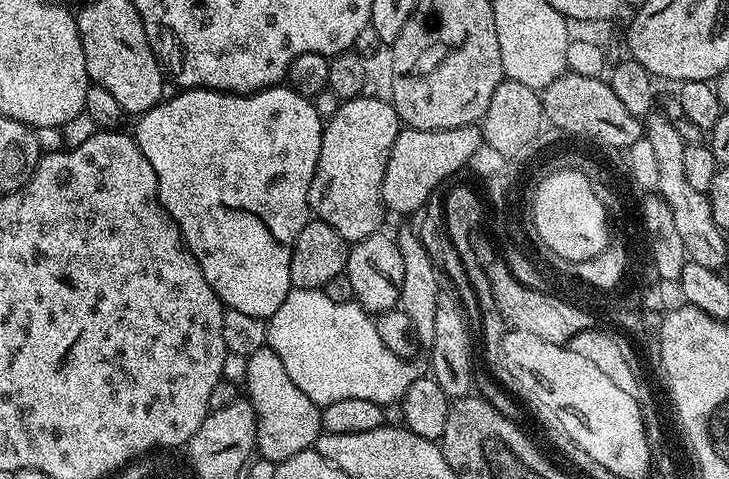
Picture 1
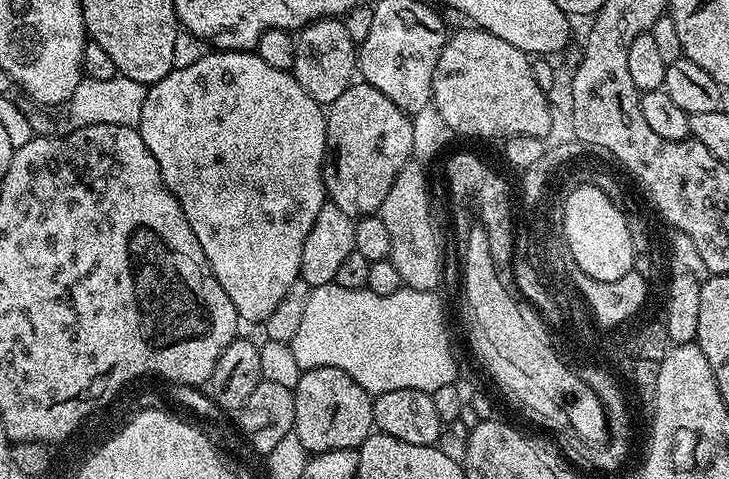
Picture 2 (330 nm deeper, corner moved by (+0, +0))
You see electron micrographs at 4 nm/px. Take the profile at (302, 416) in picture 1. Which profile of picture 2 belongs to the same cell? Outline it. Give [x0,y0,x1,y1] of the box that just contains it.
[294,366,374,454]

